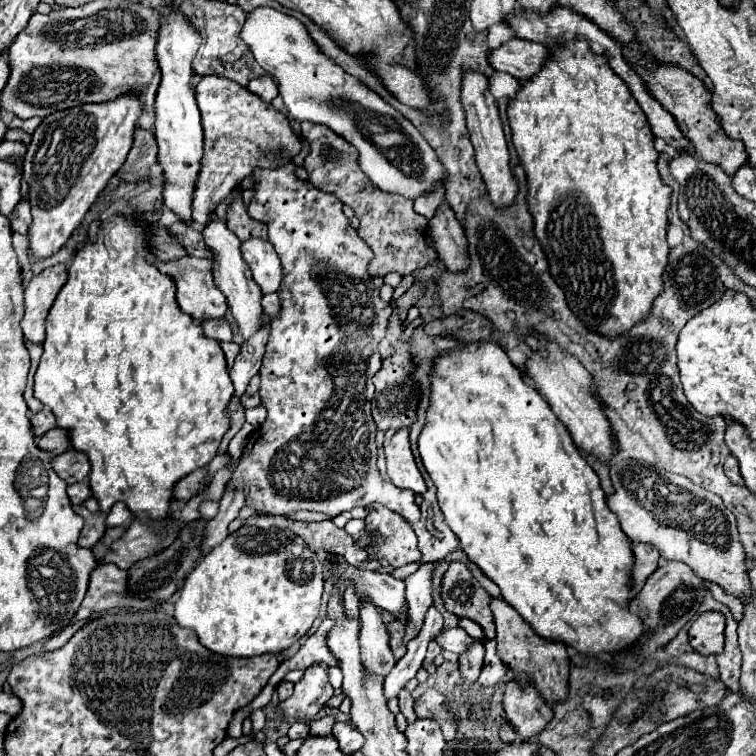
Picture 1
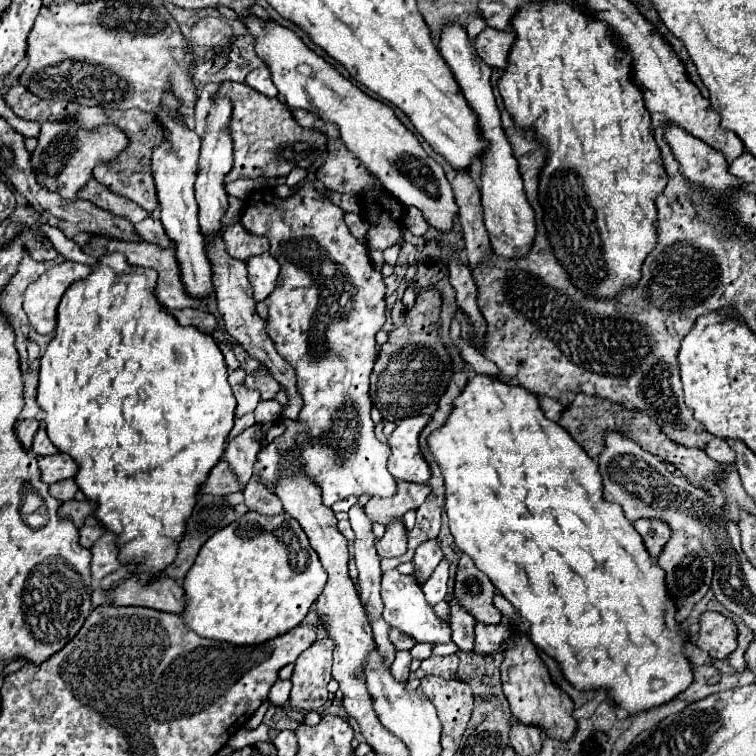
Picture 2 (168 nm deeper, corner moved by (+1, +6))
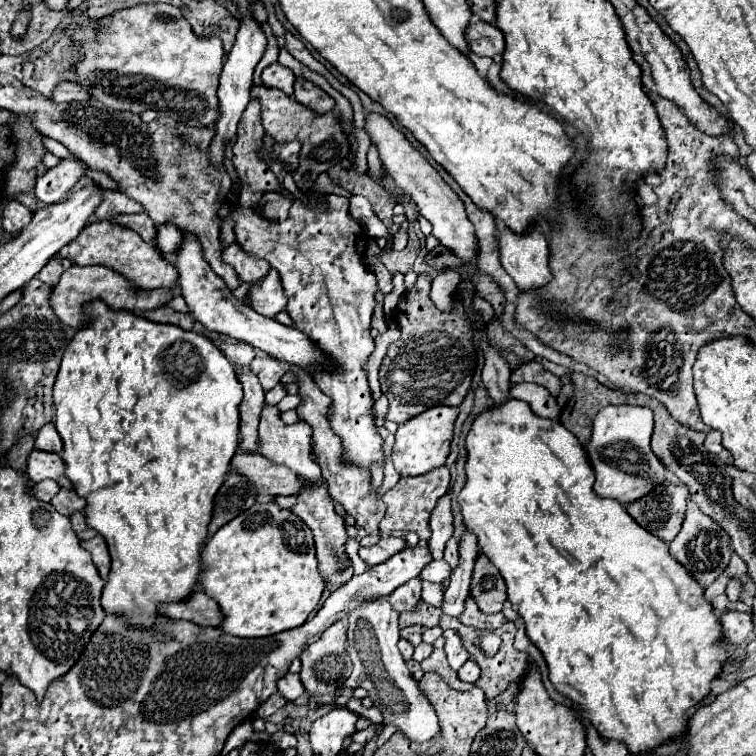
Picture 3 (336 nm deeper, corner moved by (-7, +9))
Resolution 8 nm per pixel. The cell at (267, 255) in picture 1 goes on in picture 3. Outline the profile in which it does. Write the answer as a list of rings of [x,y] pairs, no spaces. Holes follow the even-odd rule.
[[[269,269],[269,273],[257,285],[253,285],[253,289],[249,291],[249,305],[265,317],[273,317],[275,313],[285,309],[287,297],[283,293],[277,269]]]

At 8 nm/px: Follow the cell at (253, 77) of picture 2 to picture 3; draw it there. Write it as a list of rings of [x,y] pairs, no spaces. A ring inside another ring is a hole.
[[[273,63],[269,67],[263,69],[261,73],[261,79],[263,79],[263,85],[265,87],[275,87],[275,89],[281,89],[283,93],[291,95],[293,93],[293,85],[295,85],[295,75],[291,69],[283,67],[281,63]]]

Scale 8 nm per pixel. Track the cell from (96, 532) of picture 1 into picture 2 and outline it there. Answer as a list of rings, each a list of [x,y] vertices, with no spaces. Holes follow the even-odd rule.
[[[69,500],[69,502],[63,502],[57,510],[59,518],[69,518],[73,520],[73,524],[77,528],[81,528],[81,524],[85,522],[87,516],[91,516],[95,512],[97,504],[93,504],[91,500],[83,500],[83,502],[77,502],[77,500]]]

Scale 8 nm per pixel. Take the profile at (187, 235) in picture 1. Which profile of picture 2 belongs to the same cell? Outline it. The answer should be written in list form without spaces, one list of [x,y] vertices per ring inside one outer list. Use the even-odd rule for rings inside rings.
[[[145,218],[143,222],[139,222],[139,224],[135,224],[133,226],[135,228],[135,234],[141,238],[141,240],[145,240],[145,242],[151,242],[151,244],[157,244],[157,246],[161,246],[161,248],[169,248],[171,244],[169,244],[169,238],[165,236],[165,232],[163,232],[163,228],[161,228],[161,222],[159,222],[159,218]]]

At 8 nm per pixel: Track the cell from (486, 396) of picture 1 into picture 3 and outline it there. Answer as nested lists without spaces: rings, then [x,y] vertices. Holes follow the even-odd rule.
[[[511,399],[505,405],[501,405],[501,409],[485,409],[483,413],[479,413],[467,433],[465,449],[467,481],[457,497],[463,515],[463,525],[469,533],[477,537],[481,553],[485,553],[503,575],[507,583],[507,599],[511,601],[511,605],[517,607],[517,613],[523,617],[529,639],[545,655],[553,687],[565,697],[573,699],[579,707],[583,707],[585,719],[591,725],[595,725],[601,737],[627,743],[631,755],[655,749],[667,739],[679,739],[687,729],[685,721],[689,717],[689,711],[699,707],[701,701],[709,695],[711,681],[717,677],[725,659],[735,649],[733,645],[723,643],[721,623],[713,615],[711,603],[705,601],[703,587],[669,555],[669,549],[661,539],[641,529],[641,525],[637,525],[633,517],[629,517],[627,509],[621,503],[613,499],[599,499],[597,493],[593,493],[593,465],[589,465],[589,457],[585,457],[585,449],[581,447],[577,437],[569,433],[569,429],[565,429],[559,421],[535,415],[525,401]]]

